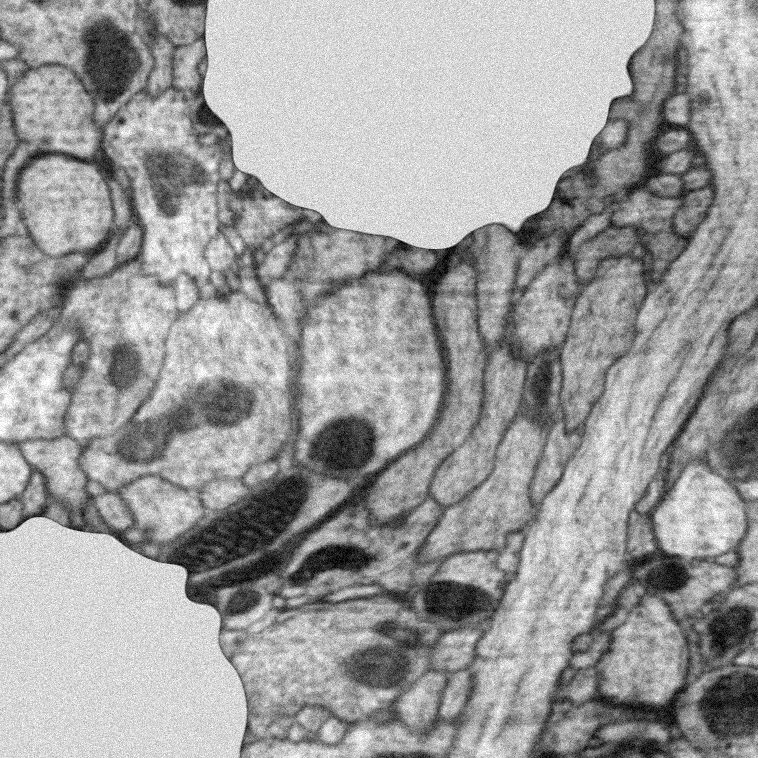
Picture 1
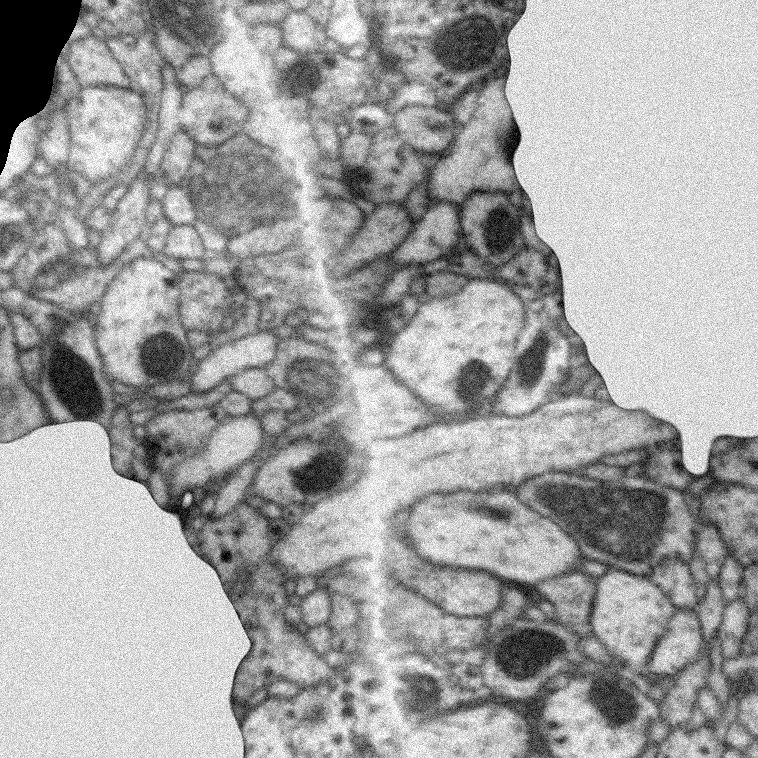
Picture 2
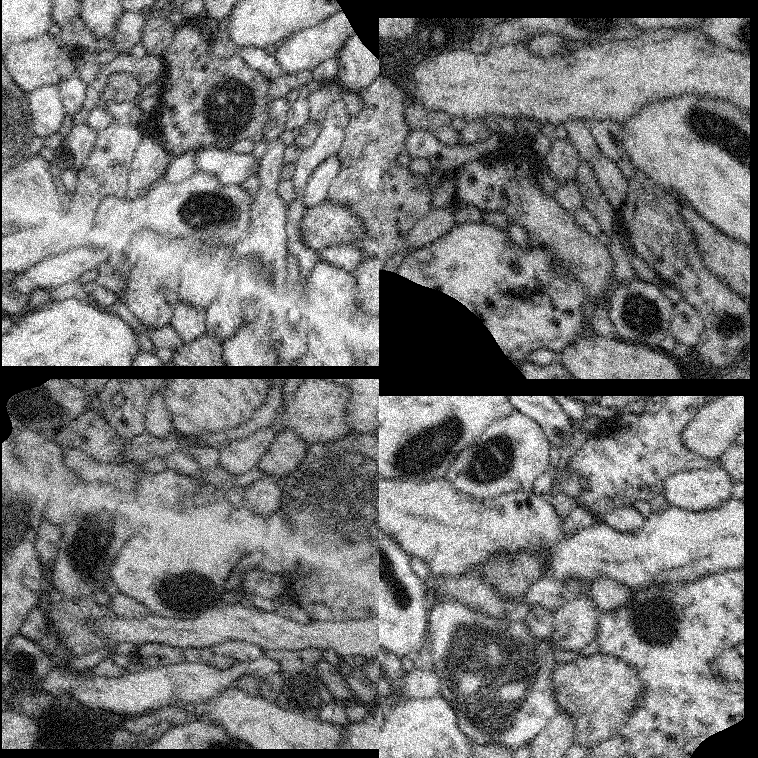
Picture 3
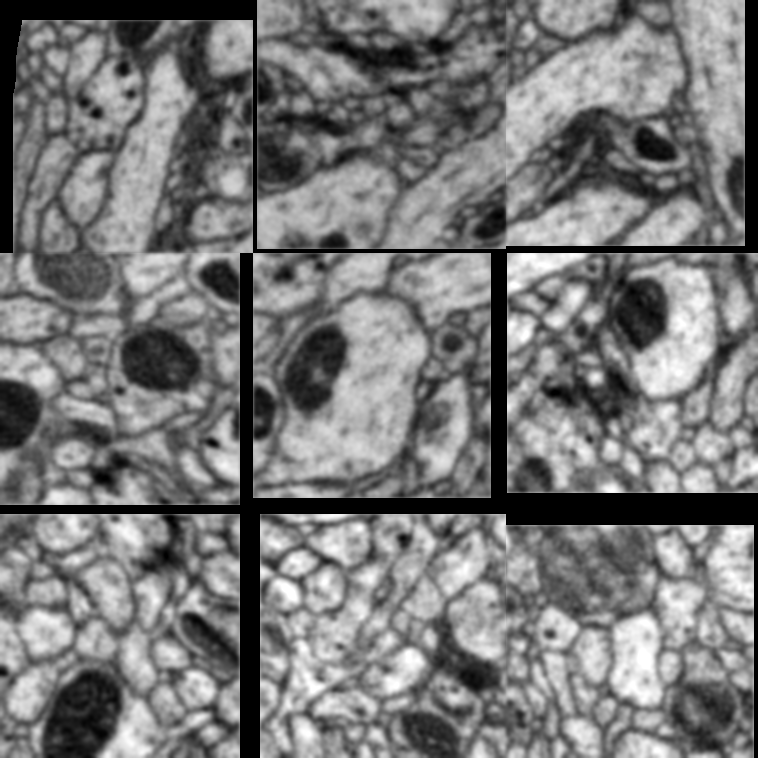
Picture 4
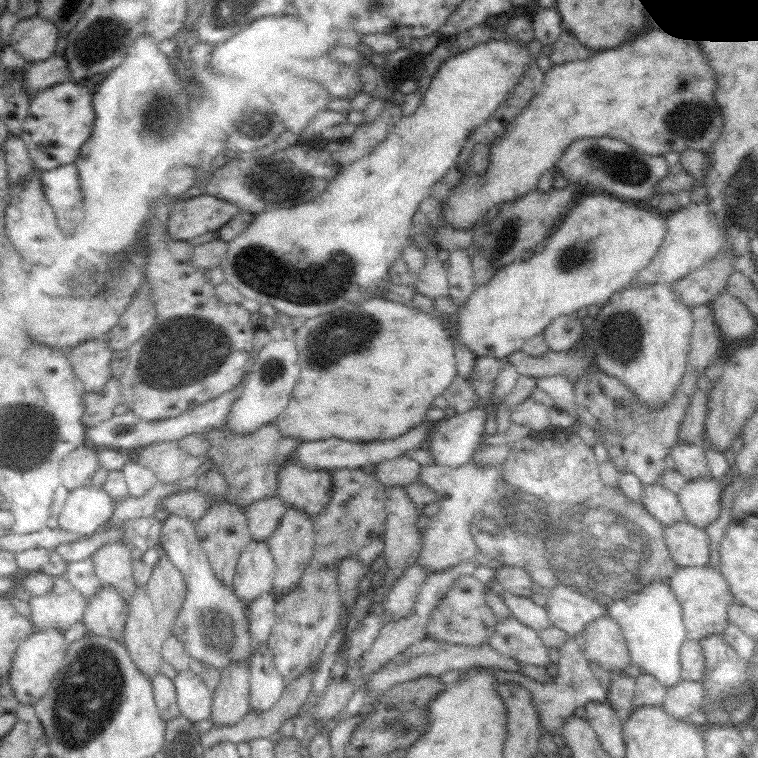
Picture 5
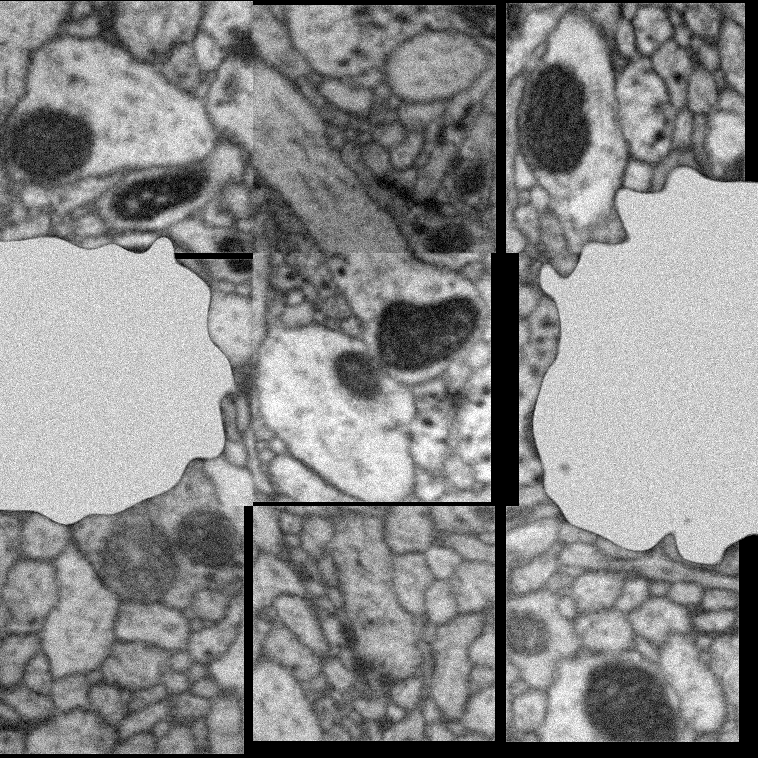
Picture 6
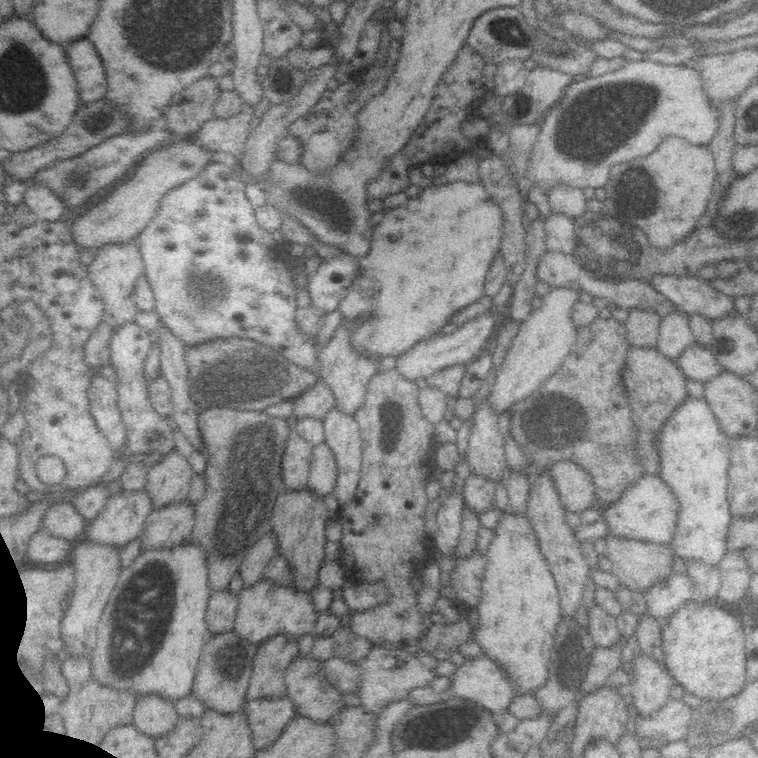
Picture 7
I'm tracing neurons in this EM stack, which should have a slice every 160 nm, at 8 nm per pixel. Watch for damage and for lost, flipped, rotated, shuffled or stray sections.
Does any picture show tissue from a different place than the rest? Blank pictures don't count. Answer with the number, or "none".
1

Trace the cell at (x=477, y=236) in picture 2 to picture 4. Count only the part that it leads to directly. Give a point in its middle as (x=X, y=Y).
(x=346, y=542)

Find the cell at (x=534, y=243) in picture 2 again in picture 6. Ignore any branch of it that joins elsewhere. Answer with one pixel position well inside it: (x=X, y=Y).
(x=442, y=560)

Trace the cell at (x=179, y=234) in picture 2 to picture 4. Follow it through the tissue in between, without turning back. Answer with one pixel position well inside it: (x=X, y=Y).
(x=651, y=429)

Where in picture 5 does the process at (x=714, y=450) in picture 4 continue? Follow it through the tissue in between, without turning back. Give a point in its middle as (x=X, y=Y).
(x=690, y=461)

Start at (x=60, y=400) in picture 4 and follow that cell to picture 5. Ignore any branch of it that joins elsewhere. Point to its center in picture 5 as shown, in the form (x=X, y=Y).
(x=123, y=431)

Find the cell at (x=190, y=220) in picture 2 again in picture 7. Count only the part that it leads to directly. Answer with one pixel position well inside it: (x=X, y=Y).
(x=698, y=363)

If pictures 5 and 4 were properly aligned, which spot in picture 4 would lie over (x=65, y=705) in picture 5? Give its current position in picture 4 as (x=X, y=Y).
(x=63, y=716)

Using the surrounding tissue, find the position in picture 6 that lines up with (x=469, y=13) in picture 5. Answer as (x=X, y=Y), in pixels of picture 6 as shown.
(x=280, y=57)

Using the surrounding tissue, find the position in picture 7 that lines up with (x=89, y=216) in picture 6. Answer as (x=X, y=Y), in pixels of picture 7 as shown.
(x=633, y=56)

